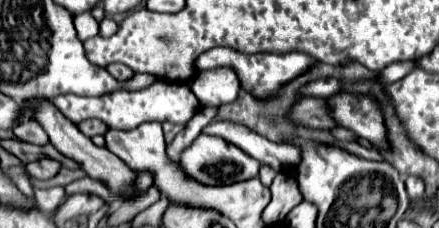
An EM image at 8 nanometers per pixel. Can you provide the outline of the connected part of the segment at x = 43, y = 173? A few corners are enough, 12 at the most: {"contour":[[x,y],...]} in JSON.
{"contour":[[41,158],[25,166],[35,180],[49,180],[57,174],[59,162]]}

